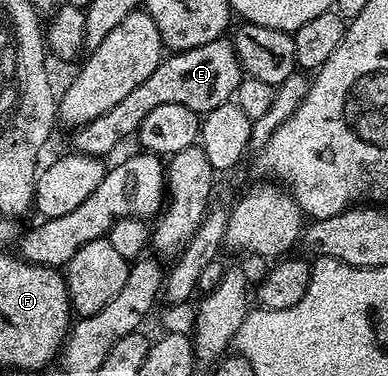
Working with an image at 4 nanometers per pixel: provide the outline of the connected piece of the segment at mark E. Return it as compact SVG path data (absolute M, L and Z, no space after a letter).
M222 37L211 41L207 45L199 45L195 49L174 51L162 58L161 64L143 81L143 85L135 85L115 109L107 109L90 123L76 128L73 134L74 152L83 155L105 157L108 151L113 151L120 145L121 139L136 136L143 125L143 117L151 113L159 105L187 105L187 109L204 113L215 109L219 105L230 102L243 78L241 61L237 50L228 38Z

